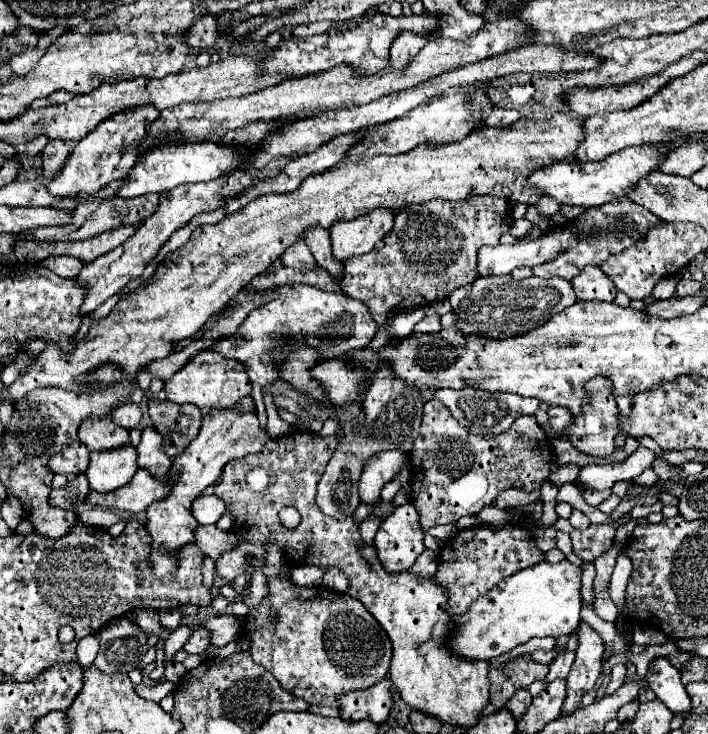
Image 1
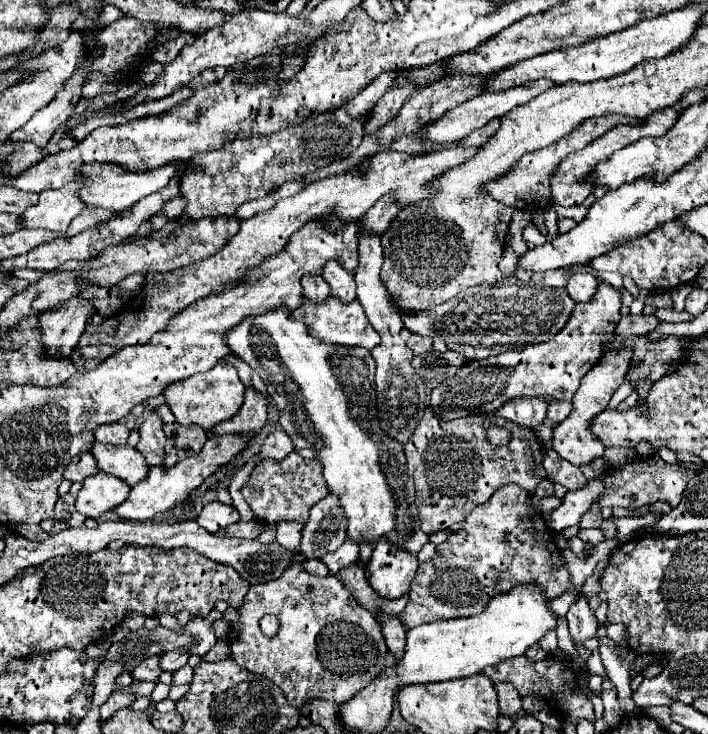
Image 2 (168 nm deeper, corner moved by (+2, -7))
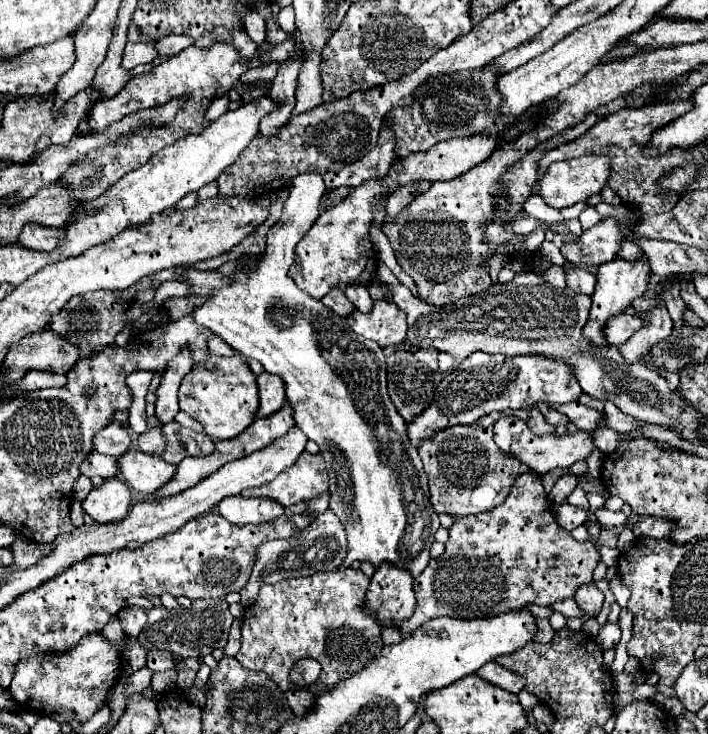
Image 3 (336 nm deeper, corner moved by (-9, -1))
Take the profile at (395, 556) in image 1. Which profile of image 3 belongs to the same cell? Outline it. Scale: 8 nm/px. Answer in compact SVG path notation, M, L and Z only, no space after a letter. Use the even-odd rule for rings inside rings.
M381 563L367 589L367 607L377 615L381 625L397 625L411 617L415 609L413 575L403 567Z

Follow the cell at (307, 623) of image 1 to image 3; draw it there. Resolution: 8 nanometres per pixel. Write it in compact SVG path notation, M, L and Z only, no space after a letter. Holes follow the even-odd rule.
M351 567L263 585L255 603L245 609L237 661L247 669L267 673L283 691L291 691L295 685L289 681L289 669L299 659L311 657L321 663L321 675L309 689L317 695L331 691L375 661L383 649L381 623L365 605L367 587L369 577Z

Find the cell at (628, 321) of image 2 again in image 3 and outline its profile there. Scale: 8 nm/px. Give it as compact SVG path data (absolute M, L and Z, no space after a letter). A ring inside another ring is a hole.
M621 313L621 315L611 317L611 321L607 321L607 325L605 325L605 337L607 337L609 345L621 345L635 331L639 331L641 325L643 325L643 319L639 315Z

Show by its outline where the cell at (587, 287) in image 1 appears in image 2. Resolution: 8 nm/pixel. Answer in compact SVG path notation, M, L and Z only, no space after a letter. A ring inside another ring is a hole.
M574 273L568 279L566 291L576 303L580 303L580 301L590 301L592 295L596 293L596 287L598 287L598 281L596 281L594 275L590 275L590 273Z

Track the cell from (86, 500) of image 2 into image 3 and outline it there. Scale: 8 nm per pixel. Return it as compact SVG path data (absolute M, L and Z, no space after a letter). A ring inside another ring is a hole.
M109 477L103 485L91 489L83 501L83 509L97 523L113 523L123 519L131 507L131 491L119 477Z

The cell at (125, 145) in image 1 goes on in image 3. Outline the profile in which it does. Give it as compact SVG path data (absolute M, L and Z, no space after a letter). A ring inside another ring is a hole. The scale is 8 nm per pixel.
M39 223L25 225L19 235L19 243L35 251L53 251L63 239L65 239L65 227L55 229L55 227L47 227Z

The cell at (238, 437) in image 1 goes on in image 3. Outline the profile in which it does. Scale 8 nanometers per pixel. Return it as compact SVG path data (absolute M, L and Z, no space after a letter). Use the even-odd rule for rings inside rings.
M261 373L257 377L259 385L259 409L257 417L269 417L271 413L279 411L285 405L285 389L283 381L271 373Z

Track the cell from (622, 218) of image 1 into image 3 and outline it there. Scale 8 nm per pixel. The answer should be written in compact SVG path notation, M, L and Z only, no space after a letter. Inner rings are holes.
M553 265L549 271L543 273L543 277L553 285L553 287L565 287L565 269L563 267L557 267Z

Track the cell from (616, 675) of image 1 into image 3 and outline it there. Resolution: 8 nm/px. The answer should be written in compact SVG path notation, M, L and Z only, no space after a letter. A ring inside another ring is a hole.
M607 623L605 627L601 627L599 631L599 637L597 637L597 643L603 651L611 651L615 649L615 645L619 643L621 639L621 629L617 623Z

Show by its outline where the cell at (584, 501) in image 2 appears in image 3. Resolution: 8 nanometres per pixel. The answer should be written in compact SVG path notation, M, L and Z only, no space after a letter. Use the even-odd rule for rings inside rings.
M569 503L557 505L555 513L557 513L557 517L555 517L557 523L567 531L573 531L575 527L579 527L587 521L587 511L583 507L575 507L575 505L569 505Z

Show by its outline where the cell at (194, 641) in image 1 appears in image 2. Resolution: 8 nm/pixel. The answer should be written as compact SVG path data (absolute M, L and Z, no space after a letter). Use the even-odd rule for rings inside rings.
M176 649L176 651L164 653L164 655L160 655L160 669L172 673L172 671L184 667L188 663L188 657L190 657L190 653L186 649L184 651L182 649Z

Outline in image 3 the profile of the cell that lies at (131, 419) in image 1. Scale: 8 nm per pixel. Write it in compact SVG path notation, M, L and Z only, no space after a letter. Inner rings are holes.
M111 421L111 425L103 427L93 441L93 449L113 457L119 457L121 453L125 453L129 445L131 445L131 435L121 421Z

